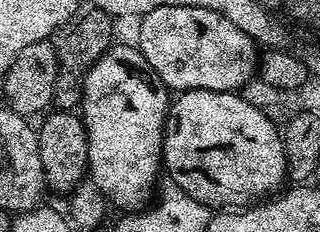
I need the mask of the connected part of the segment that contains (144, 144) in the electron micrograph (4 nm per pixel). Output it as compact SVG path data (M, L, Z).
M112 45L88 70L83 80L81 117L87 129L90 181L112 207L135 212L148 205L159 170L161 174L163 132L169 121L169 90L153 77L138 48L119 45Z

